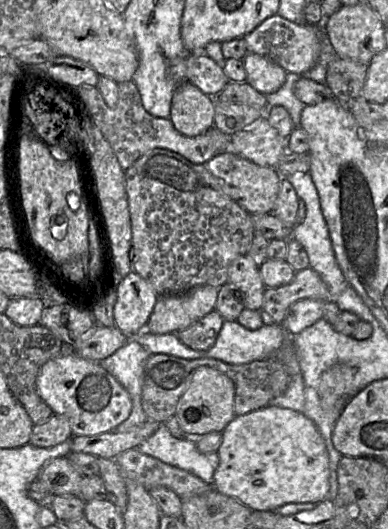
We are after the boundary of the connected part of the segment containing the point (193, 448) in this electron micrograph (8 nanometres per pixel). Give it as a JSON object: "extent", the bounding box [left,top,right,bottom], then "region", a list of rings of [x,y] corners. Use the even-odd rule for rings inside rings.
{"extent":[137,425,219,485],"region":[[[160,425],[137,449],[168,465],[188,471],[213,485],[214,473],[219,465],[219,455],[217,452],[207,454],[199,452],[193,437],[177,439],[171,435],[165,425]]]}

